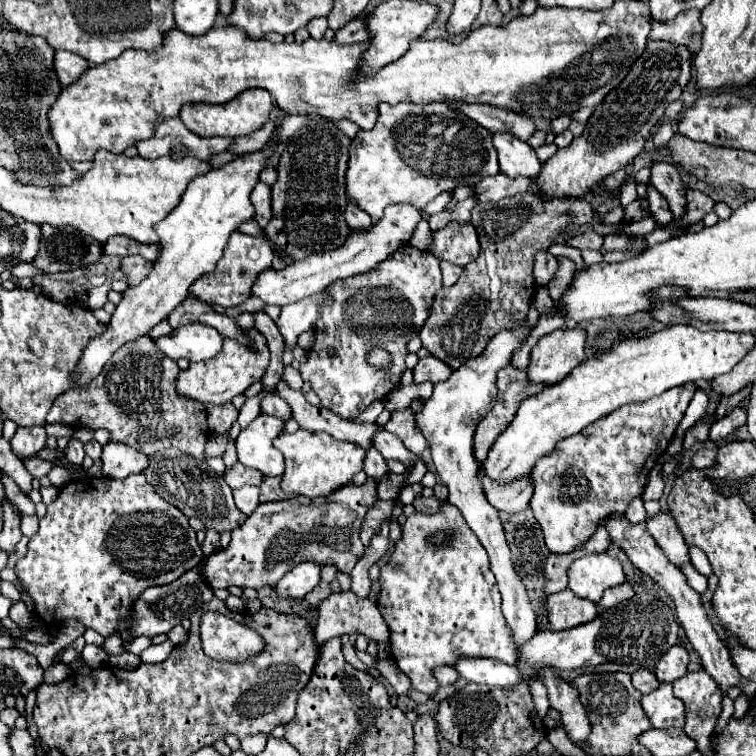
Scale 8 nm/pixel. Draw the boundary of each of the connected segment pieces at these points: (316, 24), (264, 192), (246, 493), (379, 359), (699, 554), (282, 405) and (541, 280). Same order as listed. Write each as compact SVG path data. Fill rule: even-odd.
M317 17L317 19L309 21L307 31L309 31L309 35L311 35L313 39L323 39L323 35L325 35L325 31L327 31L327 21L325 21L325 17Z
M259 181L251 191L251 203L255 207L253 221L259 225L259 229L265 229L271 219L271 187Z
M241 487L233 491L233 499L235 505L239 507L239 511L243 511L245 515L251 515L255 511L255 507L259 505L259 487Z
M373 349L371 355L369 355L369 363L377 365L377 367L385 367L385 365L389 365L389 361L391 361L391 357L383 349Z
M689 547L689 556L691 563L694 568L699 571L705 577L709 577L712 574L712 567L703 553L703 551L698 547Z
M265 395L265 399L261 401L261 413L263 415L273 415L273 417L279 417L279 419L291 419L291 411L289 411L289 405L277 397L277 395Z
M549 251L539 253L537 261L535 261L535 267L533 267L533 275L535 275L537 283L547 285L553 279L555 271L557 271L557 259Z

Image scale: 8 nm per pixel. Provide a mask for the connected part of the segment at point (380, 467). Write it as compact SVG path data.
M369 449L365 455L365 473L367 477L379 481L389 473L389 467L385 463L385 459L381 457L381 453L377 453L377 449Z

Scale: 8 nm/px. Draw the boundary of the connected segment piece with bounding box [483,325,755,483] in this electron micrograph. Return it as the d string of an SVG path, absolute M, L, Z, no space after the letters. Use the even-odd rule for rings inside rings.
M689 325L665 327L657 333L617 341L611 349L597 353L597 357L585 359L579 367L573 369L569 377L557 385L549 385L541 393L527 397L511 425L491 447L483 469L491 479L501 483L515 479L517 475L525 475L535 467L537 459L549 455L561 439L579 433L593 421L613 413L623 405L647 401L671 387L679 387L689 381L709 381L717 375L729 373L729 369L733 369L753 345L755 337L751 333L703 333Z

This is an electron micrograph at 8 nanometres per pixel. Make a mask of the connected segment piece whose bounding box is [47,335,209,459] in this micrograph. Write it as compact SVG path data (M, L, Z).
M137 337L117 349L113 357L105 363L105 369L89 381L89 385L69 389L61 393L47 415L47 423L63 423L63 425L87 425L87 427L103 427L111 433L111 441L123 441L145 455L153 455L161 449L175 447L187 455L197 459L205 459L205 443L209 437L205 407L199 401L189 401L175 393L175 379L179 375L179 367L173 359L155 351L151 337Z

